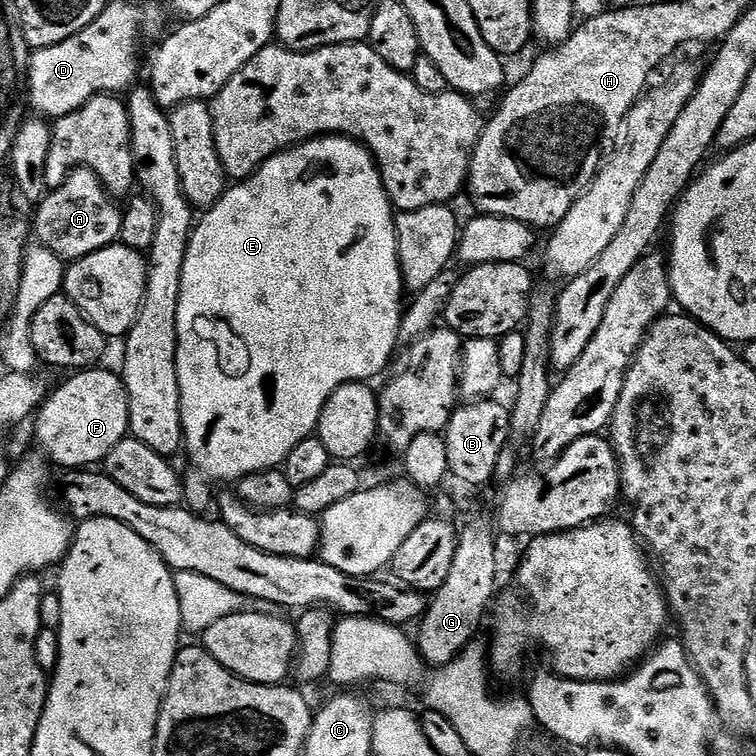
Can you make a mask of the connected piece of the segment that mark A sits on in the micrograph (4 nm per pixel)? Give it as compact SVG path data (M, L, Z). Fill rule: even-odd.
M88 168L71 169L67 178L62 182L62 186L51 189L40 202L41 204L36 208L34 236L40 239L37 240L39 247L58 254L60 260L65 262L81 260L82 258L86 258L86 254L94 254L106 246L117 243L120 239L121 209L118 207L114 197L105 190L103 182Z

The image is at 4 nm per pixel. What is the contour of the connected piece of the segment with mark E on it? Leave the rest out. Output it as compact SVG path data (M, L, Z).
M317 136L314 140L308 140L305 144L296 144L292 148L285 148L283 152L272 156L264 164L260 165L251 176L246 179L233 183L231 187L221 196L220 201L203 213L199 217L198 223L192 229L192 236L188 239L188 253L186 262L182 266L182 290L178 298L178 350L176 351L176 369L178 370L178 386L180 387L180 413L182 414L182 426L184 427L184 448L188 452L188 460L196 464L196 472L186 476L185 507L196 515L207 515L210 504L214 502L214 486L211 480L229 480L235 482L243 478L246 474L261 472L267 468L280 468L285 458L308 436L316 431L316 425L320 423L320 415L334 390L338 390L347 384L357 382L372 382L372 379L383 370L387 369L393 363L394 353L397 351L396 344L400 340L400 319L404 317L406 307L406 289L403 284L403 273L400 271L400 249L396 239L396 222L394 219L394 209L392 203L388 200L386 190L382 186L380 171L376 169L376 162L372 159L368 149L359 144L357 140L349 140L347 136Z

